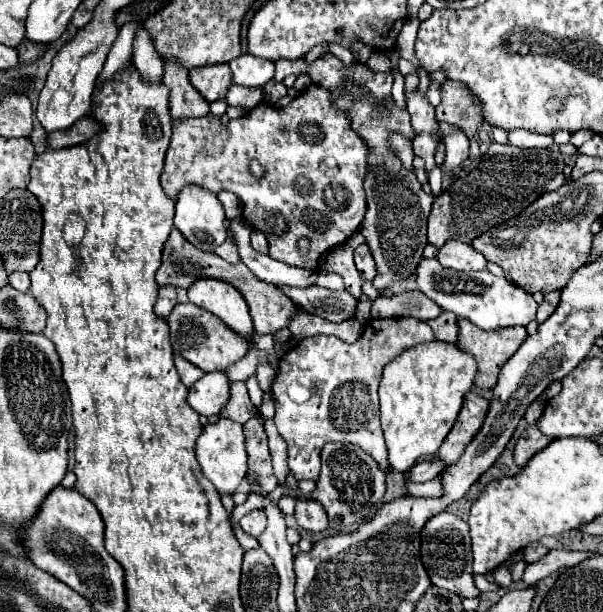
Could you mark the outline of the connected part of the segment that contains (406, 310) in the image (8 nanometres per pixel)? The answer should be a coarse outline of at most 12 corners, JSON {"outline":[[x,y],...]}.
{"outline":[[420,291],[372,301],[372,319],[418,317],[428,321],[442,309]]}

